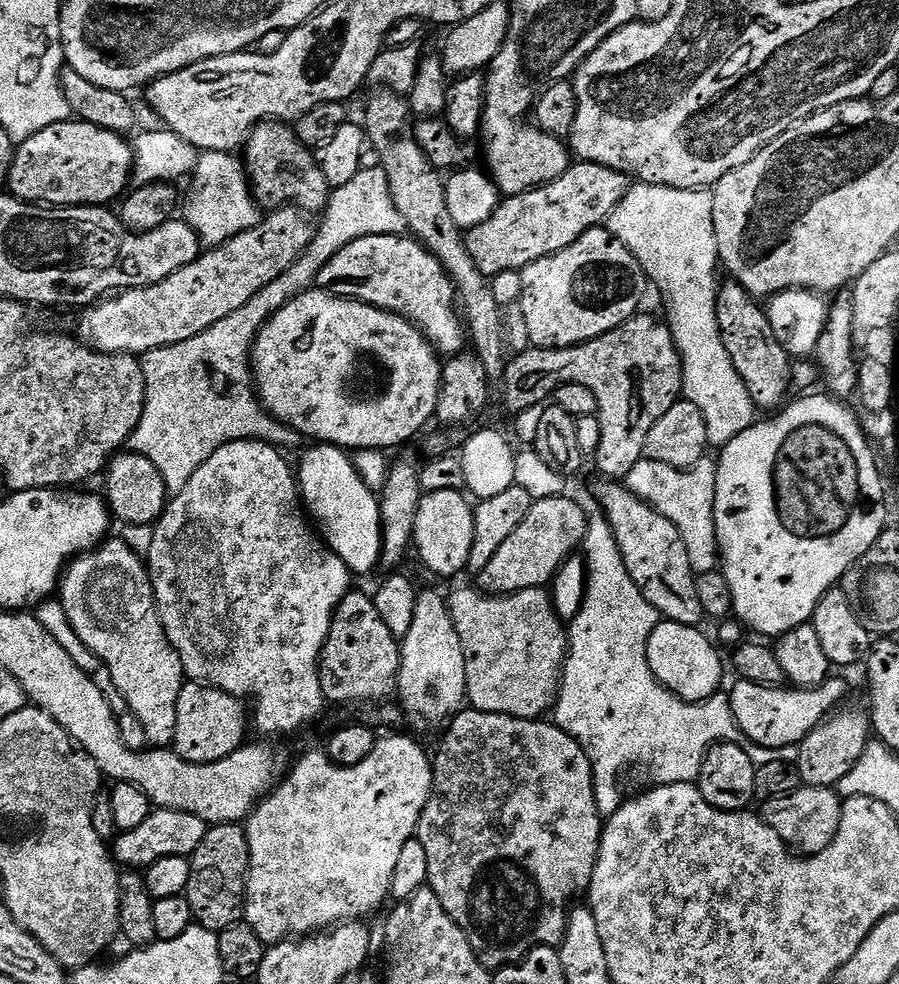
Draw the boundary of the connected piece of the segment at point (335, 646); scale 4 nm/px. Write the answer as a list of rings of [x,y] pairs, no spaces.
[[[350,590],[342,598],[336,608],[336,613],[330,626],[328,641],[320,655],[320,670],[318,673],[318,688],[328,700],[336,704],[368,704],[371,700],[384,700],[388,695],[395,693],[398,688],[400,674],[400,640],[390,629],[386,622],[382,622],[382,614],[378,614],[375,599],[364,592]]]

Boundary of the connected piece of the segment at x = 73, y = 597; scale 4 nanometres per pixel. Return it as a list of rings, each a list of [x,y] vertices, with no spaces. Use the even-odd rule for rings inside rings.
[[[105,539],[99,546],[79,553],[65,567],[58,585],[58,601],[78,638],[97,656],[101,665],[108,668],[114,684],[128,703],[128,711],[142,722],[149,745],[168,746],[174,738],[178,694],[186,683],[184,667],[164,633],[160,610],[156,607],[154,580],[147,563],[141,553],[139,556],[134,549],[128,548],[126,541],[112,539]]]

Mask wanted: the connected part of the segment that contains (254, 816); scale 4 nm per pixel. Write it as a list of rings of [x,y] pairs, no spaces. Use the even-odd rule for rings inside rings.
[[[388,736],[377,743],[375,750],[365,760],[349,768],[341,768],[334,764],[328,757],[327,751],[308,752],[300,761],[291,765],[290,771],[284,779],[265,795],[252,810],[251,816],[246,821],[248,833],[248,879],[244,893],[244,920],[252,927],[254,934],[262,938],[266,946],[278,944],[289,938],[300,938],[305,934],[315,934],[327,930],[335,925],[349,920],[360,920],[372,916],[384,904],[384,899],[389,899],[394,870],[398,867],[398,858],[402,855],[402,846],[413,839],[416,828],[420,825],[422,810],[432,793],[432,760],[424,753],[424,748],[416,740],[408,736]]]

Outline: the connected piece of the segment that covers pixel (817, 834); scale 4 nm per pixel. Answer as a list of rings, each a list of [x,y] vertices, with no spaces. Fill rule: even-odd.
[[[802,786],[797,792],[765,799],[763,804],[762,819],[784,839],[785,844],[804,854],[818,853],[832,844],[844,813],[844,800],[835,787]]]

